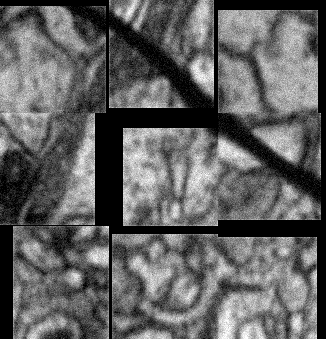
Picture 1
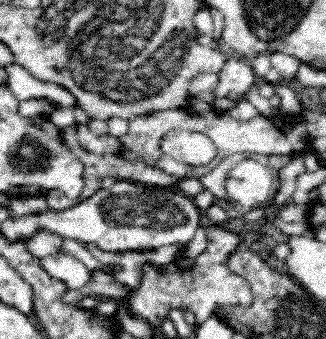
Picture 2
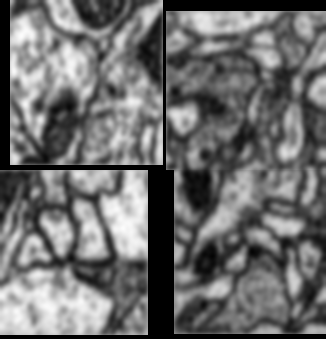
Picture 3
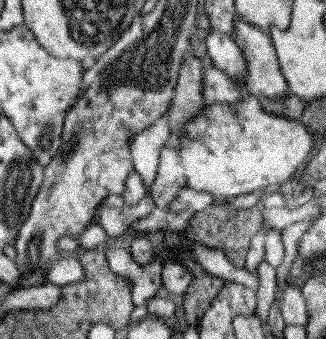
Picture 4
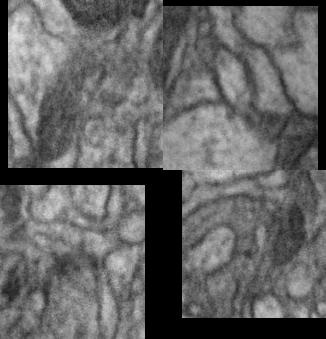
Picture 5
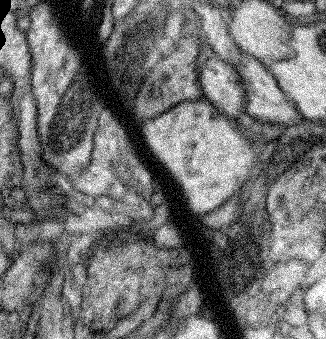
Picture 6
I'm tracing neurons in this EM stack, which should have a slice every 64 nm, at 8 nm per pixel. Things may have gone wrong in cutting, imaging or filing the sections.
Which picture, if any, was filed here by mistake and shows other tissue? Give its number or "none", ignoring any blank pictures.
2

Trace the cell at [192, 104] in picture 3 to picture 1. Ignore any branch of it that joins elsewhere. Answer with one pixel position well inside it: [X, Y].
[184, 292]

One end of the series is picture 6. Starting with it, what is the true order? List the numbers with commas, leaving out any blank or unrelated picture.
6, 5, 3, 4, 1

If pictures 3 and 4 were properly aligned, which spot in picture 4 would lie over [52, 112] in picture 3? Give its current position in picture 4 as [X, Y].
[43, 113]

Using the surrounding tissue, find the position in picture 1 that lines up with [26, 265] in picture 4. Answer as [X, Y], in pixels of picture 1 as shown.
[53, 243]

